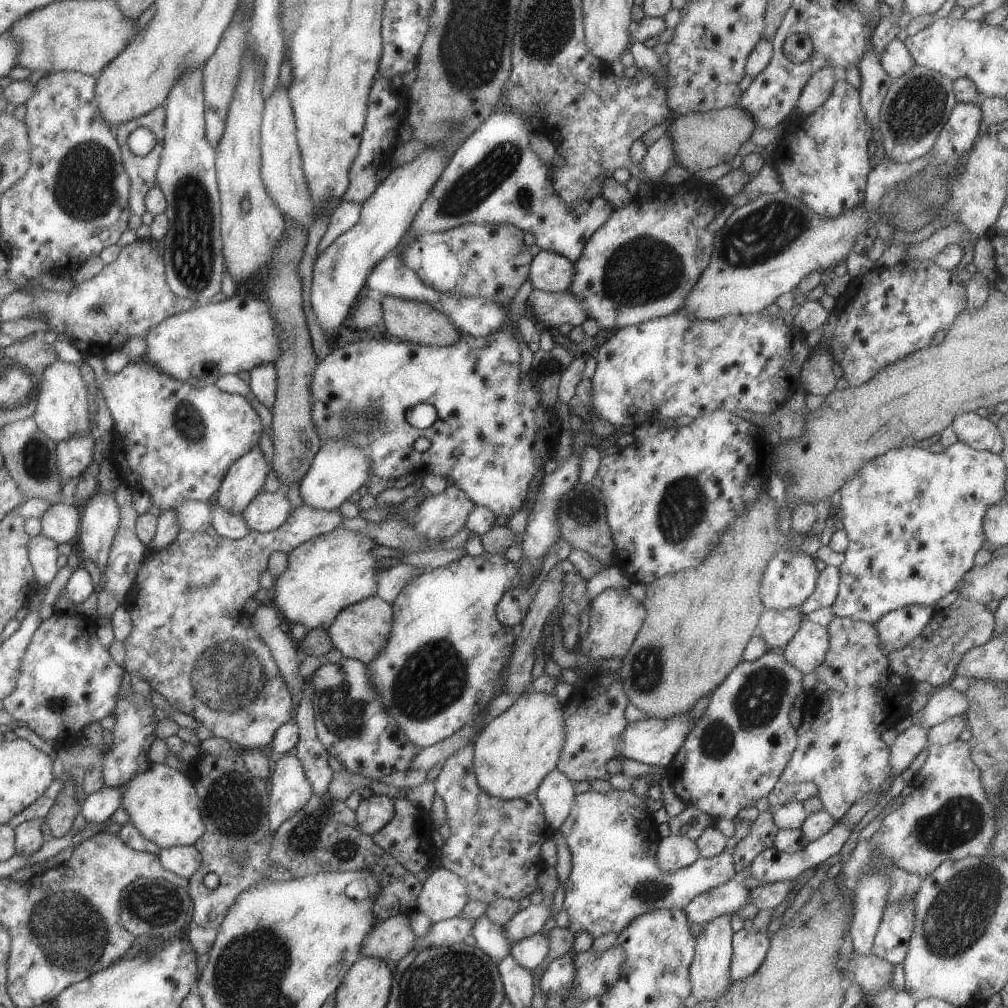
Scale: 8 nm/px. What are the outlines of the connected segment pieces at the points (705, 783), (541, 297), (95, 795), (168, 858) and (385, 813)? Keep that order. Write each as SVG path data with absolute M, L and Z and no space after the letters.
M765 651L754 661L741 660L712 690L704 713L667 765L666 777L676 796L715 821L731 820L736 815L752 813L755 802L767 796L775 786L779 774L791 758L791 752L795 750L797 735L789 723L789 712L795 696L802 691L801 680L803 673L789 666L782 654Z
M533 288L525 304L531 308L537 320L549 328L557 328L561 324L580 326L587 319L581 302L567 291L551 293Z
M103 785L99 790L86 794L80 807L80 814L85 822L97 824L110 818L111 814L121 806L121 792L117 787Z
M193 845L159 849L156 857L165 870L185 878L185 880L189 880L201 864L201 856Z
M364 793L354 810L361 834L371 836L373 832L383 828L393 818L393 802L387 796Z

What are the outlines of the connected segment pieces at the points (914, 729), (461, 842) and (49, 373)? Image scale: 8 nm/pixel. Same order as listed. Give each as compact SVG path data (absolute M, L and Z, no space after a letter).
M912 724L899 733L890 746L889 768L891 768L891 775L897 776L903 769L906 769L909 762L927 745L927 729L919 724Z
M469 743L457 752L449 754L434 779L434 793L441 798L445 807L445 824L449 826L449 837L442 844L441 868L459 876L466 883L469 901L493 902L495 898L521 900L537 889L537 874L545 867L540 857L540 846L550 837L551 830L546 823L540 802L535 793L525 798L501 800L485 794L475 780L472 756L474 746Z
M59 359L53 360L43 370L41 386L38 386L37 404L32 416L37 428L56 442L79 438L94 431L94 425L88 413L87 392L78 364L63 362Z

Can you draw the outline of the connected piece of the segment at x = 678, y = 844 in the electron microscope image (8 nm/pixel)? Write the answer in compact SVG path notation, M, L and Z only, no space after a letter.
M668 835L658 842L655 864L661 872L671 872L697 860L698 850L694 841L685 836Z

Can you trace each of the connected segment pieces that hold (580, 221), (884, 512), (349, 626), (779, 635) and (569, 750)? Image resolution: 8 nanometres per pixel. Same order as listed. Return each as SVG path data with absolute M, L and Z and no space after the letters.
M505 108L492 112L475 132L465 138L449 158L447 166L443 168L443 174L437 178L408 226L405 238L417 238L423 232L443 232L465 223L503 223L533 234L534 243L540 250L560 254L569 262L575 262L581 256L585 242L599 226L605 224L613 208L601 194L591 200L583 200L577 206L561 202L551 186L552 178L547 176L549 164L540 160L530 148L529 140L533 134L527 116Z
M955 441L951 446L941 449L941 452L932 453L928 449L921 448L899 448L899 450L889 450L883 456L877 456L869 460L859 474L853 474L839 490L840 505L837 524L843 525L843 530L848 538L848 546L845 549L843 562L838 566L840 582L838 592L832 605L830 605L834 616L852 618L856 621L863 621L869 624L875 624L884 614L891 610L917 604L919 606L933 606L948 592L955 590L957 582L963 578L965 572L973 566L973 557L975 552L981 548L984 536L981 528L981 518L987 506L997 504L999 500L1004 500L1005 496L1005 478L1007 470L1001 460L1001 455L995 452L978 451L969 448L963 442Z
M369 596L341 610L333 624L327 628L327 634L333 647L337 648L343 657L358 660L366 665L385 648L392 624L393 611L390 603L377 596Z
M798 607L781 610L763 609L759 615L757 635L768 649L785 646L801 628L805 616Z
M602 670L586 673L579 686L572 687L572 693L563 704L563 744L555 769L572 782L573 785L581 780L609 780L610 774L607 773L605 764L608 760L617 758L622 761L625 756L621 754L621 734L625 726L629 724L624 716L625 708L629 704L627 694L621 686L621 678L616 671Z

